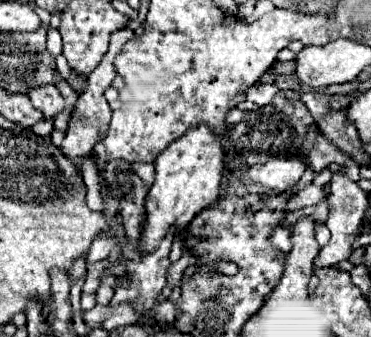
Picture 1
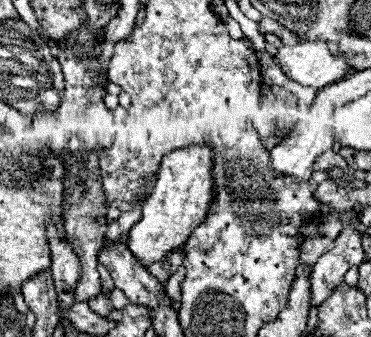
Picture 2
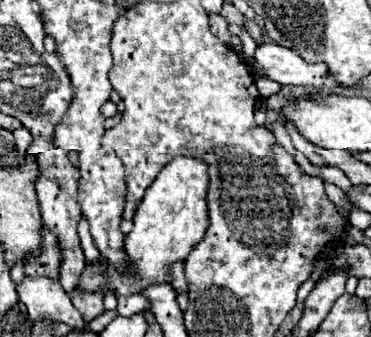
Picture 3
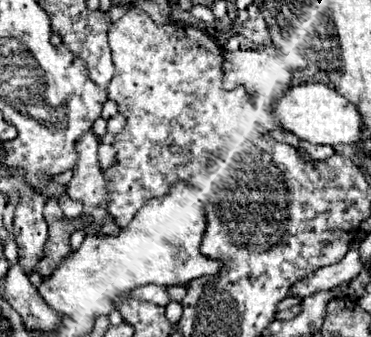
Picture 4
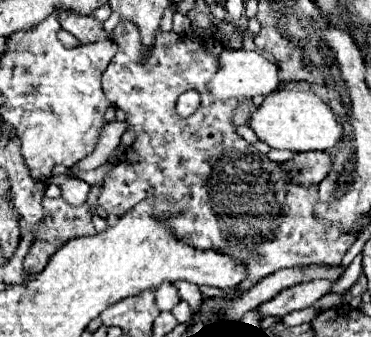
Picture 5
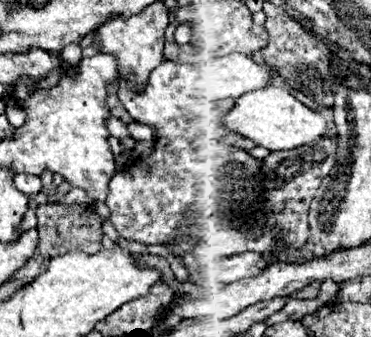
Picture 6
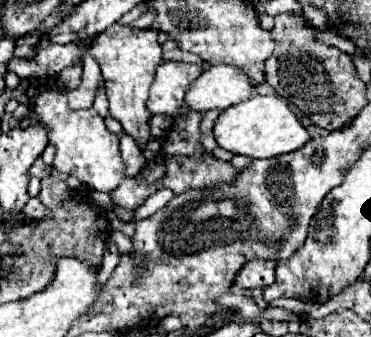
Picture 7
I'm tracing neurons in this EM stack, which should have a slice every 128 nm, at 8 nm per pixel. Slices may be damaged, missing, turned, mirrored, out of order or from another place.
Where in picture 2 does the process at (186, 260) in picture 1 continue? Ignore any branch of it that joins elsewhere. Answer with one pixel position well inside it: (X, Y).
(173, 287)

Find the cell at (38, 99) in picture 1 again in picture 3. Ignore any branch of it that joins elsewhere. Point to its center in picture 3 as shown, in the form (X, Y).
(57, 183)

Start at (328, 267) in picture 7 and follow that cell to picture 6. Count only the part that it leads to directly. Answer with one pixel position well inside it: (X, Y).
(360, 192)

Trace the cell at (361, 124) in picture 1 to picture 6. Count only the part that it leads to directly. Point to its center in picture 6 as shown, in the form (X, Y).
(269, 116)

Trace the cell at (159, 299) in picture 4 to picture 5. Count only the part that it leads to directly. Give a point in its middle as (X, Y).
(167, 296)

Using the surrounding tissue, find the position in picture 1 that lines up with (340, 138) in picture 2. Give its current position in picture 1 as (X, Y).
(335, 141)

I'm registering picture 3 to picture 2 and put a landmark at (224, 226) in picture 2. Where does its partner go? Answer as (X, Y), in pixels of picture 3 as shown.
(226, 225)

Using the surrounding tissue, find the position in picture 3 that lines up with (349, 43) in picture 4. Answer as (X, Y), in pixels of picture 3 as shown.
(339, 49)

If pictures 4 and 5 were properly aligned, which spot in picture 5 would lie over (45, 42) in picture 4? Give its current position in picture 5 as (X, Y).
(48, 37)

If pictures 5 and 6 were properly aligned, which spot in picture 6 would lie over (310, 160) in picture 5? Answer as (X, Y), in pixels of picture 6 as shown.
(309, 154)

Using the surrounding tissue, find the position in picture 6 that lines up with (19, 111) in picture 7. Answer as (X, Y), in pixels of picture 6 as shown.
(20, 117)

